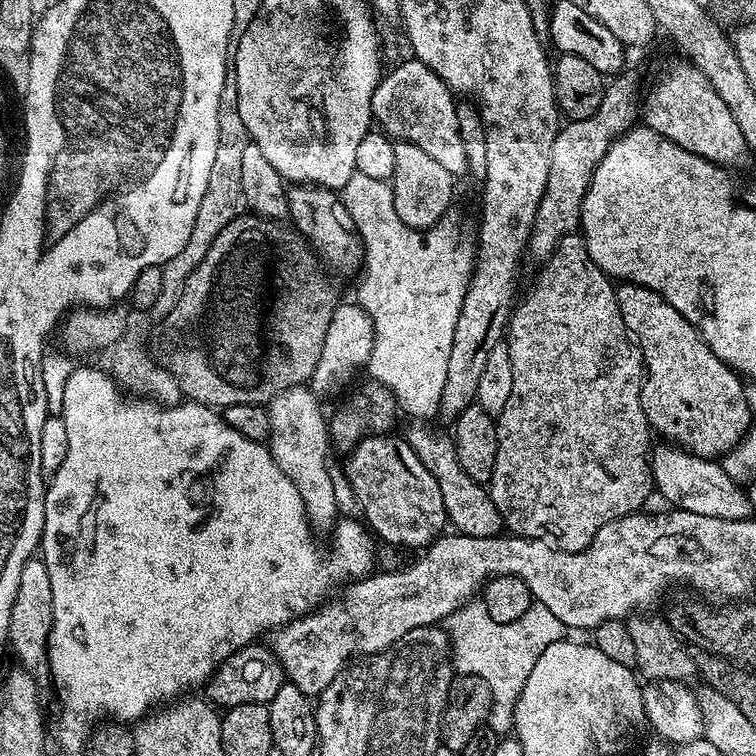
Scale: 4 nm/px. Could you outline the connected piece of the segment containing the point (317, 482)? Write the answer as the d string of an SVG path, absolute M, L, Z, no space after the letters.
M297 386L282 390L273 400L268 401L270 434L266 447L278 470L290 478L294 490L304 503L304 513L308 515L309 525L313 529L331 529L337 523L336 484L332 481L332 472L328 469L328 448L330 433L326 412L320 409L321 397L308 386Z

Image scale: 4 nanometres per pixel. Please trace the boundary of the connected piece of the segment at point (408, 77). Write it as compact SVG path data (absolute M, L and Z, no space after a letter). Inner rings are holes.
M407 58L392 73L381 75L380 85L374 90L372 99L372 119L387 135L391 136L393 141L404 141L418 146L418 150L424 150L435 161L443 165L444 169L449 170L455 178L460 178L464 171L469 171L470 165L468 155L462 142L462 134L458 126L458 105L455 104L454 93L452 89L430 70L415 58Z

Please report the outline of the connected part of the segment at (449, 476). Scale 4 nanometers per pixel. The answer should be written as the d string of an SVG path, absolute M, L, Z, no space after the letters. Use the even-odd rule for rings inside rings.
M415 423L404 434L404 439L418 456L426 470L434 476L438 482L438 490L441 491L442 502L446 507L448 521L461 535L470 537L490 537L501 533L502 521L500 512L493 504L491 493L480 485L462 469L458 462L455 441L436 430L428 428L429 425Z

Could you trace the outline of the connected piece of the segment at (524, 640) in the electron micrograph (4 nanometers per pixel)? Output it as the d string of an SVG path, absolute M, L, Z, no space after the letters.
M469 602L454 609L442 627L450 645L450 659L457 673L478 676L489 686L492 694L492 711L488 714L487 727L497 734L508 734L513 731L512 711L516 699L530 670L534 670L534 662L546 650L546 646L554 646L554 642L565 639L566 629L546 606L531 604L522 618L509 624L494 622L485 610L483 603Z

